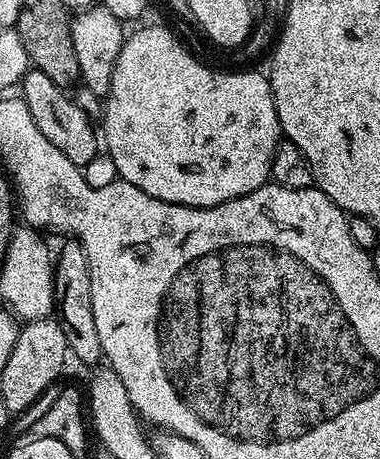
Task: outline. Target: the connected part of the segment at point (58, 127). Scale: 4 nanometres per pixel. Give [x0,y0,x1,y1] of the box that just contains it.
[19,68,99,168]

